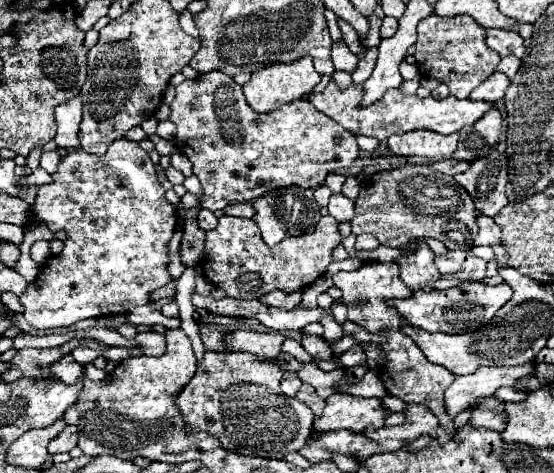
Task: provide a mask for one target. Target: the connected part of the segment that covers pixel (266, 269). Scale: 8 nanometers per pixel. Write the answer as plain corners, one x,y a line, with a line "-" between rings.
322,216
312,234
286,238
276,246
266,246
258,226
248,218
218,218
218,226
206,232
206,250
202,270
208,280
222,288
228,296
240,300
258,300
272,290
298,290
310,286
318,276
326,274
332,262
332,250
342,244
338,222
332,216

